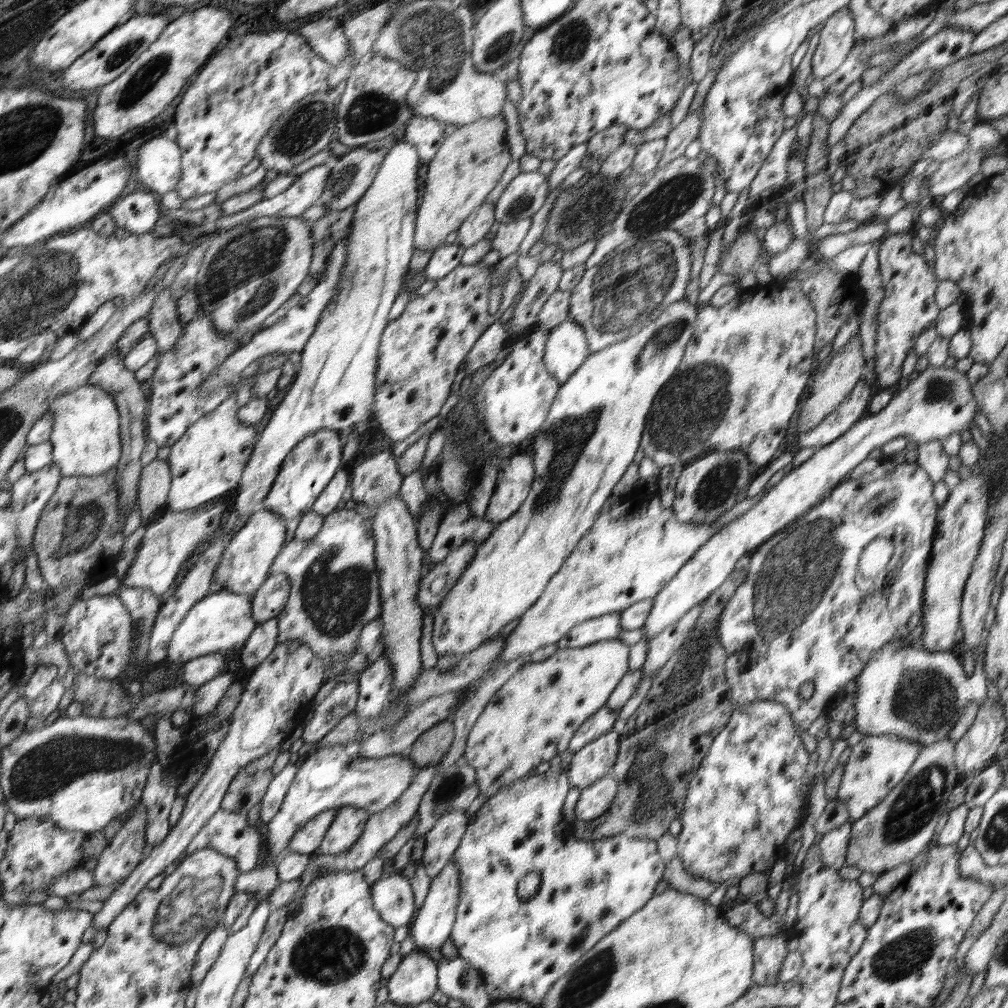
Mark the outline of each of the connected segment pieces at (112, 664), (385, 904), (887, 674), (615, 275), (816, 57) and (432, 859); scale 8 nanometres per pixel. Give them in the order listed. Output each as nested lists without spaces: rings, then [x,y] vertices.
[[[115,592],[78,599],[64,619],[59,639],[77,672],[96,679],[117,679],[126,672],[133,658],[136,634],[133,620]]]
[[[396,872],[396,876],[378,879],[374,883],[374,904],[388,924],[398,928],[398,942],[407,937],[408,924],[417,908],[410,879]]]
[[[901,639],[893,640],[875,652],[874,658],[868,661],[855,678],[856,693],[852,700],[856,716],[853,726],[854,730],[864,736],[896,735],[900,739],[910,740],[926,747],[949,737],[954,724],[960,719],[964,706],[984,696],[982,690],[986,688],[988,681],[978,668],[972,676],[967,676],[960,660],[952,651],[932,652],[920,645],[907,647],[901,643]]]
[[[662,231],[640,241],[631,241],[607,255],[597,266],[586,270],[576,288],[570,292],[568,318],[577,321],[585,329],[592,353],[602,351],[614,343],[636,335],[646,323],[672,305],[672,302],[681,300],[692,279],[692,269],[693,258],[689,240],[678,232]]]
[[[846,6],[840,12],[830,16],[823,23],[820,31],[819,43],[812,56],[812,76],[814,78],[824,78],[832,74],[849,55],[849,51],[857,43],[855,40],[855,22],[849,8]]]
[[[453,810],[442,814],[425,834],[426,845],[421,863],[431,879],[441,873],[456,853],[468,823],[466,810]]]

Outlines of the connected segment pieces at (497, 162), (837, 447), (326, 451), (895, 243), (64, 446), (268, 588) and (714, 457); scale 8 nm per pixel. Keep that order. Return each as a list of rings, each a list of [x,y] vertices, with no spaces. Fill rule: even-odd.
[[[502,113],[457,126],[452,134],[446,135],[442,147],[428,165],[426,192],[417,216],[418,251],[438,249],[446,237],[458,231],[468,216],[480,207],[502,178],[506,166],[512,162],[508,148],[510,144],[506,138],[506,122]]]
[[[928,366],[924,372],[920,372],[918,378],[910,380],[905,389],[899,389],[893,396],[893,399],[880,412],[862,416],[843,436],[838,436],[829,445],[819,447],[819,450],[814,455],[805,462],[802,462],[795,469],[793,468],[786,476],[782,477],[777,485],[769,489],[767,494],[763,496],[763,499],[756,506],[752,506],[746,514],[742,514],[742,516],[738,516],[730,521],[720,534],[716,534],[714,538],[704,544],[698,550],[697,554],[677,572],[676,578],[660,594],[653,598],[652,610],[642,628],[645,631],[643,639],[650,642],[660,632],[664,631],[666,627],[672,626],[681,616],[688,614],[694,607],[698,607],[700,603],[708,599],[736,570],[736,564],[742,556],[750,554],[771,536],[776,535],[778,531],[782,532],[787,524],[792,523],[804,513],[809,512],[814,506],[822,503],[822,500],[829,495],[829,492],[833,488],[836,488],[836,486],[845,480],[849,473],[862,460],[868,458],[868,454],[874,448],[882,447],[887,442],[895,438],[900,438],[901,436],[907,438],[909,441],[912,440],[912,442],[922,445],[938,438],[944,439],[956,432],[970,431],[970,427],[974,424],[974,415],[979,410],[978,403],[972,392],[972,387],[973,384],[965,374],[959,372],[957,369],[948,369],[944,368],[944,366],[940,366],[940,368]]]
[[[323,428],[305,436],[285,459],[281,472],[274,479],[268,496],[262,502],[263,508],[274,510],[274,513],[287,520],[303,517],[311,512],[318,496],[338,472],[340,454],[342,454],[342,442],[340,442],[340,432],[337,430]]]
[[[909,231],[887,235],[881,241],[878,254],[884,299],[878,307],[874,364],[878,376],[875,384],[880,389],[898,384],[902,378],[906,353],[914,347],[920,334],[932,331],[940,312],[935,302],[935,292],[939,284],[935,267],[929,266],[922,254],[914,253],[911,238]]]
[[[90,382],[81,386],[76,391],[67,392],[54,399],[48,410],[53,414],[52,434],[49,434],[49,442],[52,445],[50,455],[52,464],[61,469],[61,476],[86,475],[95,477],[105,474],[106,471],[116,469],[121,458],[122,436],[121,436],[121,417],[117,408],[116,400],[113,395],[103,389],[100,385]]]
[[[286,573],[269,575],[253,596],[253,619],[259,623],[277,618],[287,603],[291,591]]]
[[[745,449],[712,451],[685,464],[677,483],[672,510],[678,521],[692,524],[708,524],[731,510],[736,502],[746,498],[746,490],[750,486],[754,470],[750,468],[750,456]]]

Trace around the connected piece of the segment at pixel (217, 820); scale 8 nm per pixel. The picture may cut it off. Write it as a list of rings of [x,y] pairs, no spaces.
[[[219,808],[217,814],[205,824],[203,829],[194,837],[193,843],[189,845],[184,854],[190,856],[198,850],[204,848],[214,848],[216,851],[235,859],[236,866],[242,872],[248,872],[250,869],[258,866],[258,859],[264,858],[266,852],[266,840],[258,832],[254,824],[247,824],[246,812],[228,812]]]

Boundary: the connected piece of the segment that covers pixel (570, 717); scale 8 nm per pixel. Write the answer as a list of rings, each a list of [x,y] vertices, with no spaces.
[[[616,638],[588,647],[558,648],[542,662],[523,664],[506,681],[476,720],[465,744],[463,756],[474,768],[480,789],[468,816],[498,791],[525,780],[534,768],[570,752],[570,740],[578,728],[609,702],[617,684],[630,671],[630,647]]]

